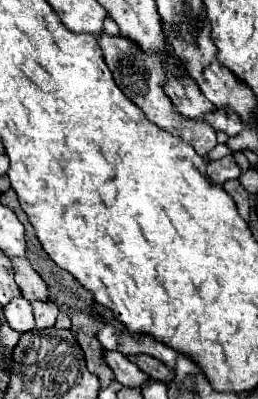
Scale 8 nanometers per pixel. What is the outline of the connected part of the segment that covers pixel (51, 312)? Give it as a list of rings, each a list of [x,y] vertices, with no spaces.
[[[50,300],[46,302],[32,302],[34,308],[34,318],[36,318],[36,328],[44,330],[44,328],[52,328],[58,316],[58,306],[52,304]]]

